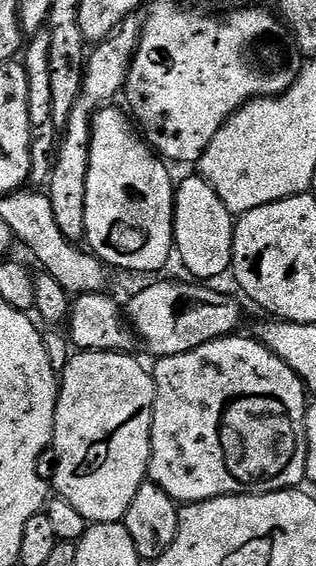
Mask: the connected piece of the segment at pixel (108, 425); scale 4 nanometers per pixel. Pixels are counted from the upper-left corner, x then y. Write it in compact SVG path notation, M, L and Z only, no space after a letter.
M78 351L76 354L70 355L67 366L65 367L63 375L59 380L59 391L57 394L57 405L55 406L55 430L53 431L52 447L57 448L57 469L51 475L51 484L55 489L56 495L62 500L71 502L71 506L75 506L75 510L79 510L79 514L83 514L83 518L89 524L115 524L124 521L127 510L131 506L131 498L135 498L135 494L139 494L139 486L146 483L149 474L149 455L151 454L151 422L153 421L153 403L155 402L155 382L153 381L153 373L148 367L144 368L139 361L136 360L136 355L126 354L124 352L82 352Z

